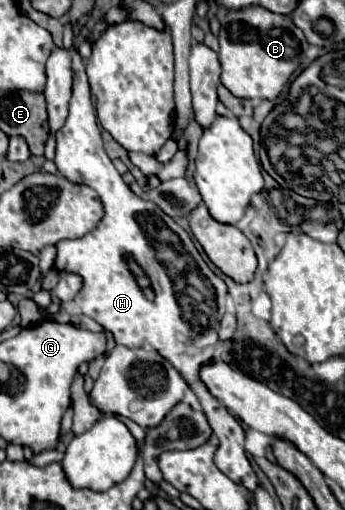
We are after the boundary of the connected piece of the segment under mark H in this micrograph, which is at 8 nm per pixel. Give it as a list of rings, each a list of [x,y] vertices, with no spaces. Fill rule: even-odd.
[[[71,48],[69,50],[71,60],[73,60],[73,98],[69,104],[69,116],[65,126],[57,132],[57,156],[55,164],[59,168],[59,174],[65,176],[69,182],[81,182],[91,186],[103,204],[103,218],[93,228],[89,234],[77,240],[61,240],[57,242],[57,260],[55,268],[57,270],[67,270],[83,276],[83,290],[77,294],[75,302],[79,304],[81,312],[85,316],[91,316],[97,320],[105,330],[113,332],[115,342],[129,346],[129,348],[143,348],[143,346],[153,346],[161,356],[165,356],[185,378],[185,382],[191,386],[195,396],[199,398],[203,412],[213,428],[213,432],[219,436],[219,450],[215,452],[215,466],[231,480],[237,484],[245,486],[247,490],[255,492],[257,490],[257,476],[245,456],[243,442],[245,442],[245,432],[235,418],[231,410],[227,410],[201,382],[199,370],[203,364],[213,362],[215,358],[215,346],[219,342],[219,320],[225,314],[225,294],[227,286],[225,282],[205,264],[197,248],[193,246],[189,234],[175,226],[173,232],[181,238],[183,248],[193,256],[197,262],[201,274],[211,282],[215,288],[215,310],[209,312],[205,320],[195,320],[187,322],[183,320],[179,302],[173,292],[173,282],[167,276],[163,264],[155,258],[155,248],[151,246],[147,234],[143,232],[143,220],[147,220],[147,202],[141,200],[131,192],[131,188],[123,182],[121,174],[115,170],[111,158],[107,156],[101,140],[101,132],[97,126],[97,116],[95,116],[95,106],[91,100],[89,92],[89,82],[85,74],[85,62],[81,54]],[[127,258],[133,258],[143,272],[147,274],[151,282],[153,296],[145,296],[145,292],[137,286],[137,280],[133,272],[129,270]]]

